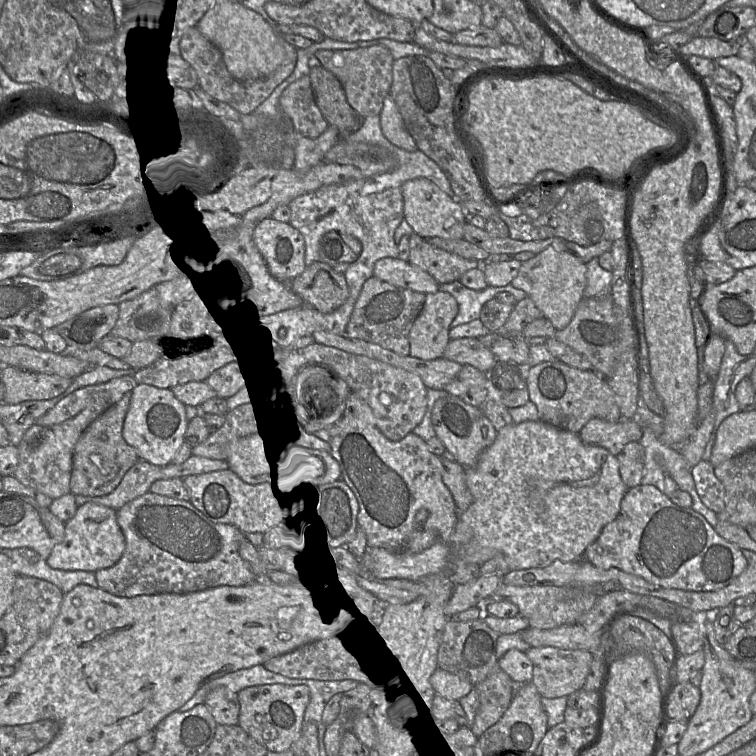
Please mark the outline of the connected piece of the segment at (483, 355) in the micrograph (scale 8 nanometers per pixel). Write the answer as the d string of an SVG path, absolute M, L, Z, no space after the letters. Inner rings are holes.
M478 338L450 340L443 358L455 361L462 366L474 366L484 373L488 373L497 362L494 354Z

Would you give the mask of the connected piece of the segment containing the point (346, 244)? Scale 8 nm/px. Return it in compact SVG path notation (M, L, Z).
M331 230L325 233L318 245L318 261L329 266L353 263L362 250L361 242L346 233Z

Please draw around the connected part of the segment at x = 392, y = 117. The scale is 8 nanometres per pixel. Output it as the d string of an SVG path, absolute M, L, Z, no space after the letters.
M390 93L384 99L379 116L381 131L393 145L409 152L418 150L416 142L406 129L403 118Z

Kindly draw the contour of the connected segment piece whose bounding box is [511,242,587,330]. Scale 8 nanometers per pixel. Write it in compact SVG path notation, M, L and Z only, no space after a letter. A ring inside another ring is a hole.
M553 242L542 252L522 262L519 273L511 284L525 291L542 312L543 317L548 319L556 330L561 330L571 322L583 299L587 283L586 272L586 263L564 245Z

